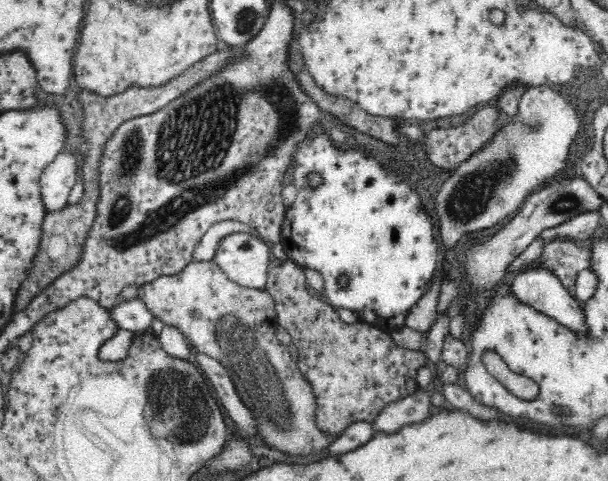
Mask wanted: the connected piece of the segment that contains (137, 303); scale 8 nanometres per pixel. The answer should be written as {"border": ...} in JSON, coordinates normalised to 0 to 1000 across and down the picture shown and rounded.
{"border":[[[224,620],[214,626],[202,622],[181,644],[183,661],[197,684],[234,688],[250,678],[255,653],[243,638],[240,626]]]}

